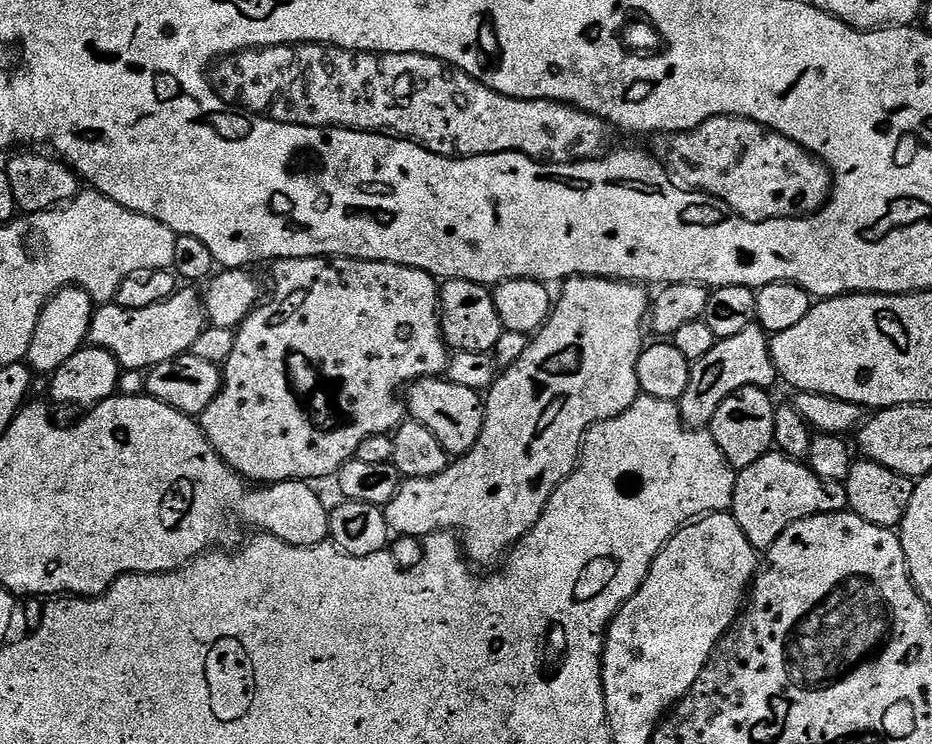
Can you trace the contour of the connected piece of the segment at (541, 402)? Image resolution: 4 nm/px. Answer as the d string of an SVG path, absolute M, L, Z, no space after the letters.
M574 276L571 280L563 281L561 288L564 289L561 290L560 296L558 292L555 297L548 321L543 324L539 332L535 333L526 350L522 350L522 358L518 358L518 362L507 365L499 373L491 388L487 389L484 429L480 435L480 441L468 452L465 452L463 456L453 459L449 463L448 469L442 474L434 474L434 478L405 479L401 483L398 494L383 509L388 525L397 537L400 535L423 538L432 535L433 532L451 530L458 534L462 541L463 551L473 565L496 563L499 565L508 553L519 544L522 537L534 527L538 518L542 518L542 514L548 509L548 503L552 501L552 496L558 490L561 482L576 469L582 455L584 438L588 435L589 428L593 428L595 424L600 424L603 420L621 416L636 401L637 396L641 395L640 383L638 382L638 362L644 353L646 339L644 340L640 331L646 328L646 317L650 312L649 289L643 284L634 284L630 280L607 280L601 276Z

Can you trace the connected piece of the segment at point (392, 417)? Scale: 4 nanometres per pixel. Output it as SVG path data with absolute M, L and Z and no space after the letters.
M311 256L310 258L302 258L301 260L277 260L271 265L272 276L276 280L280 280L276 284L276 297L273 300L265 299L253 312L244 319L244 323L240 325L236 332L236 341L234 342L234 350L230 354L230 358L222 366L224 373L224 384L220 388L220 393L214 398L214 402L210 402L210 406L206 406L206 410L198 418L198 423L204 430L205 436L212 444L214 451L227 462L239 476L243 476L249 482L255 482L260 486L271 486L273 484L281 484L283 480L303 480L305 482L317 482L316 480L324 480L327 476L335 477L340 471L340 467L350 459L353 459L359 453L360 447L368 438L375 436L386 436L395 433L396 429L406 420L406 404L402 399L402 389L411 384L413 380L421 380L427 376L443 377L448 371L450 363L450 349L447 341L444 340L444 330L440 325L440 289L437 277L423 272L417 268L410 266L402 266L401 264L391 264L390 262L382 262L381 260L351 260L348 256Z

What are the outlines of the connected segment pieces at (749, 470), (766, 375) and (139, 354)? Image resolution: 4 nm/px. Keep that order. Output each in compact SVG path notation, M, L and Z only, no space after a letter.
M779 450L766 453L758 462L739 469L730 515L742 526L742 534L758 550L766 550L794 522L807 516L843 512L848 495L838 480L820 480L807 463L791 460Z
M759 326L747 328L742 330L742 334L734 334L734 338L717 340L714 350L710 350L710 354L706 354L706 358L697 360L692 364L690 386L686 386L686 394L682 394L682 398L678 401L680 415L684 417L684 422L688 427L703 429L705 426L711 425L713 414L718 410L718 406L722 406L722 402L726 402L726 398L730 398L730 394L743 388L768 390L771 389L772 383L777 383L777 380L776 367L772 361L772 345L769 333Z
M181 287L169 300L154 306L124 308L115 302L101 303L92 313L87 343L93 348L105 348L116 356L121 369L130 371L151 370L162 362L189 355L206 327L205 301L192 288Z

